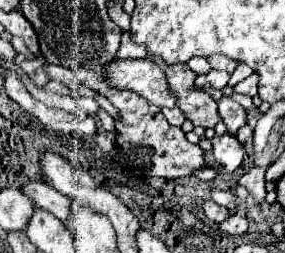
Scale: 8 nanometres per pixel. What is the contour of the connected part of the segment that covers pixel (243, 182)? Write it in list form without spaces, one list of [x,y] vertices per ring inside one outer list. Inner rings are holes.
[[[251,168],[247,174],[243,174],[239,178],[237,184],[247,188],[247,192],[253,196],[255,202],[263,202],[267,196],[267,190],[263,188],[263,176],[265,176],[263,168]]]

